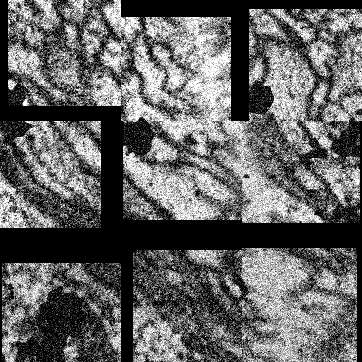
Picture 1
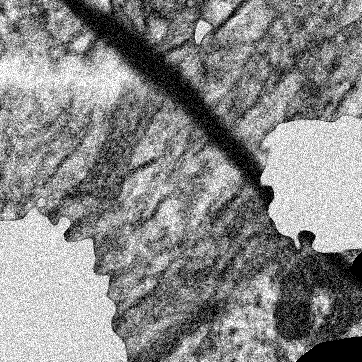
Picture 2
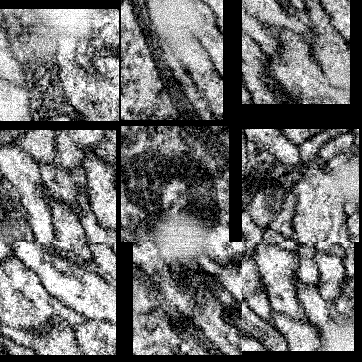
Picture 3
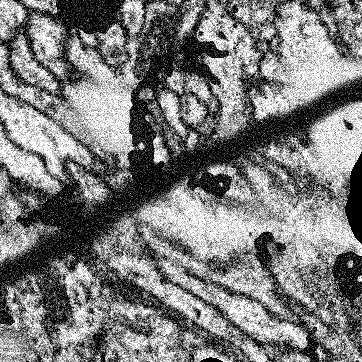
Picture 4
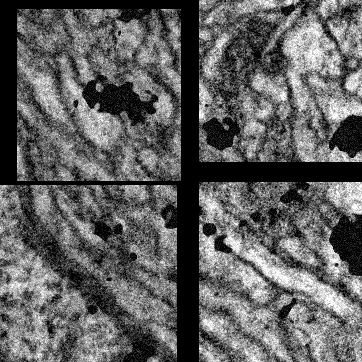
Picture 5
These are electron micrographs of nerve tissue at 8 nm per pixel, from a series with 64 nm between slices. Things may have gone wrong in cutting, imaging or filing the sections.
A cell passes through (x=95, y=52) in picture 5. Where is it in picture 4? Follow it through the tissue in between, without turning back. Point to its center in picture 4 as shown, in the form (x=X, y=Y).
(x=22, y=62)

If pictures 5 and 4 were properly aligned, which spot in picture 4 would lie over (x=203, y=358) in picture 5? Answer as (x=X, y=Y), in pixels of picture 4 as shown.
(x=168, y=302)

